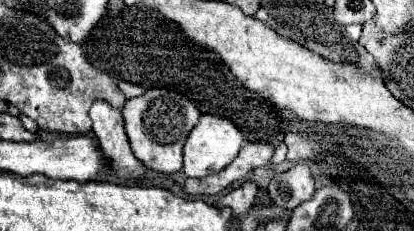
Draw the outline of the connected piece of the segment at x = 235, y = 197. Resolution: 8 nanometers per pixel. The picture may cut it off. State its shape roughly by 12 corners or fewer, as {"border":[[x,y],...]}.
{"border":[[246,181],[220,197],[216,207],[230,207],[236,215],[252,209],[258,193],[254,181]]}

